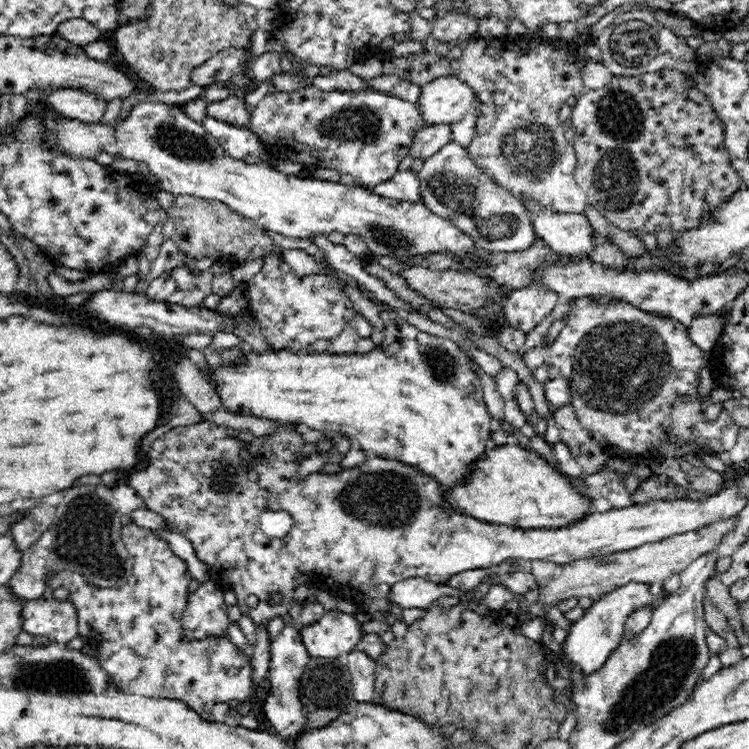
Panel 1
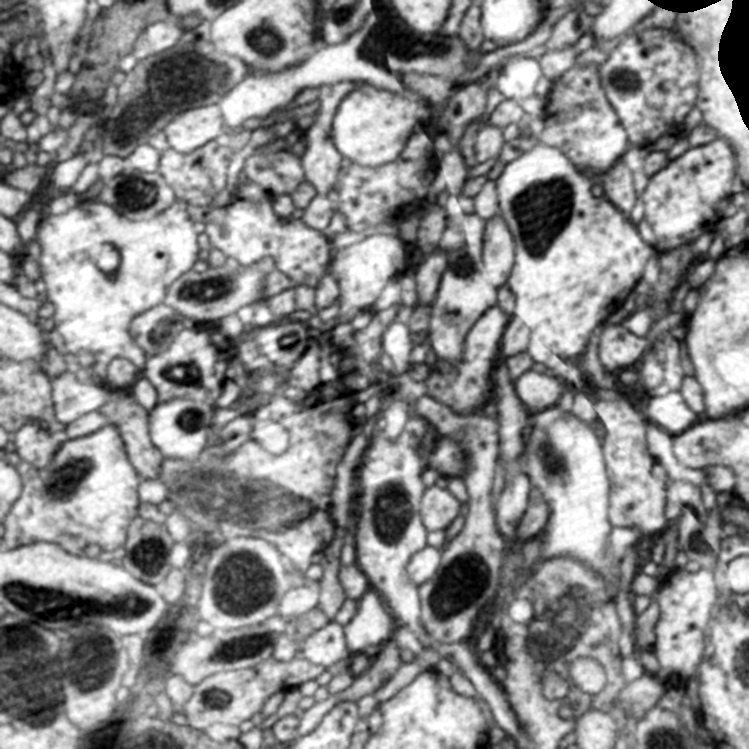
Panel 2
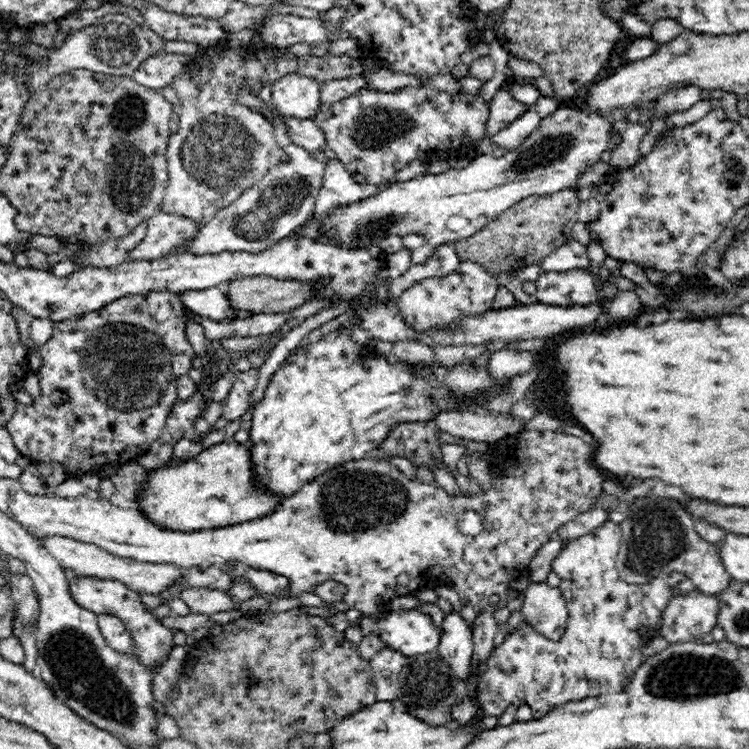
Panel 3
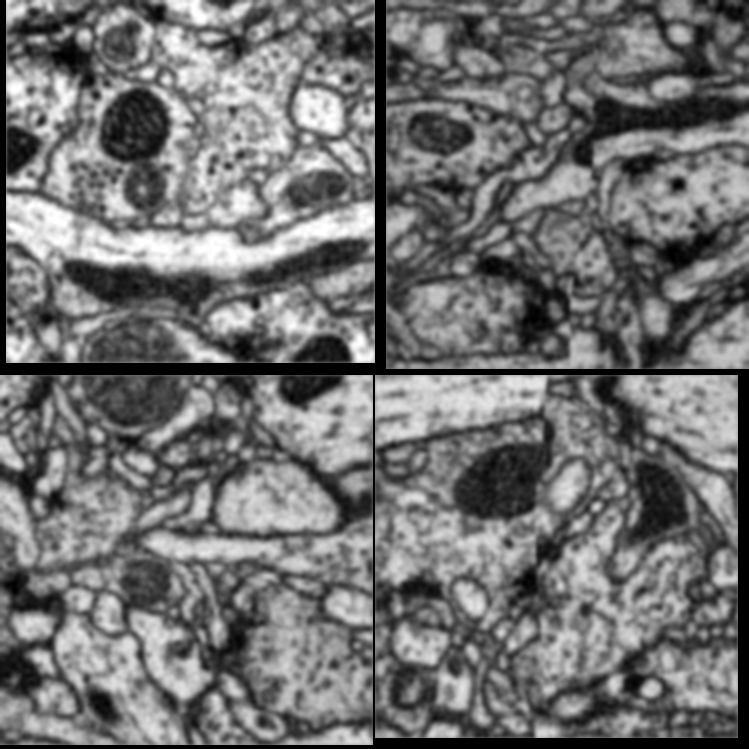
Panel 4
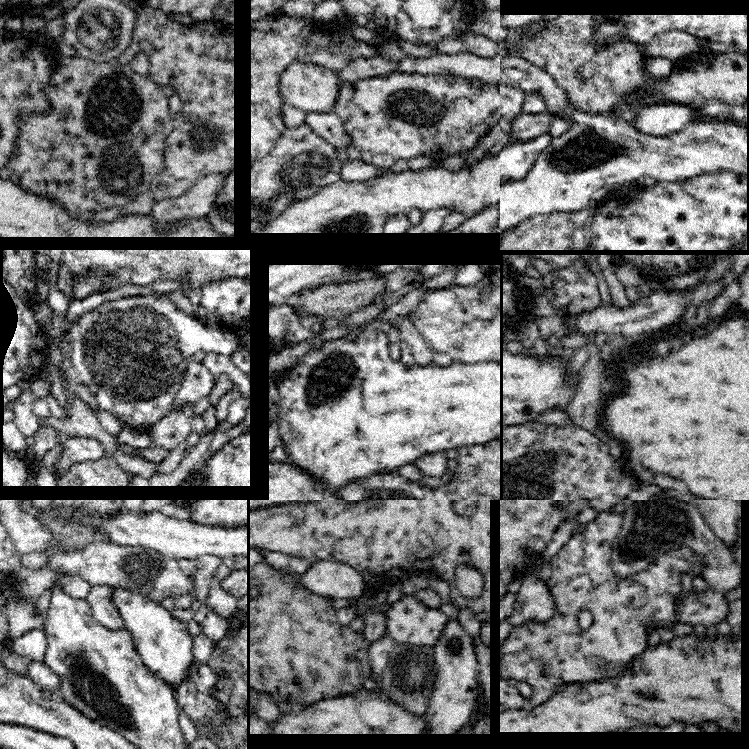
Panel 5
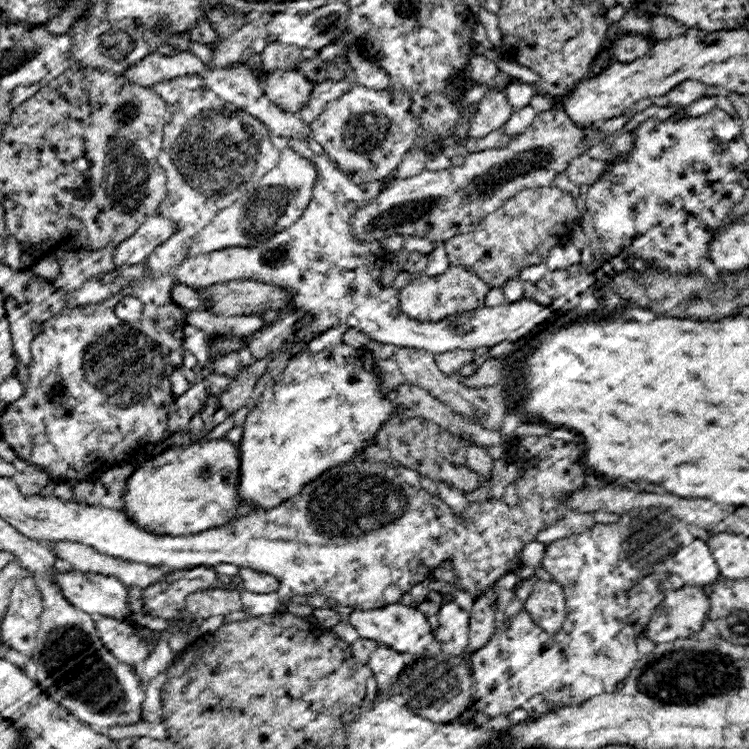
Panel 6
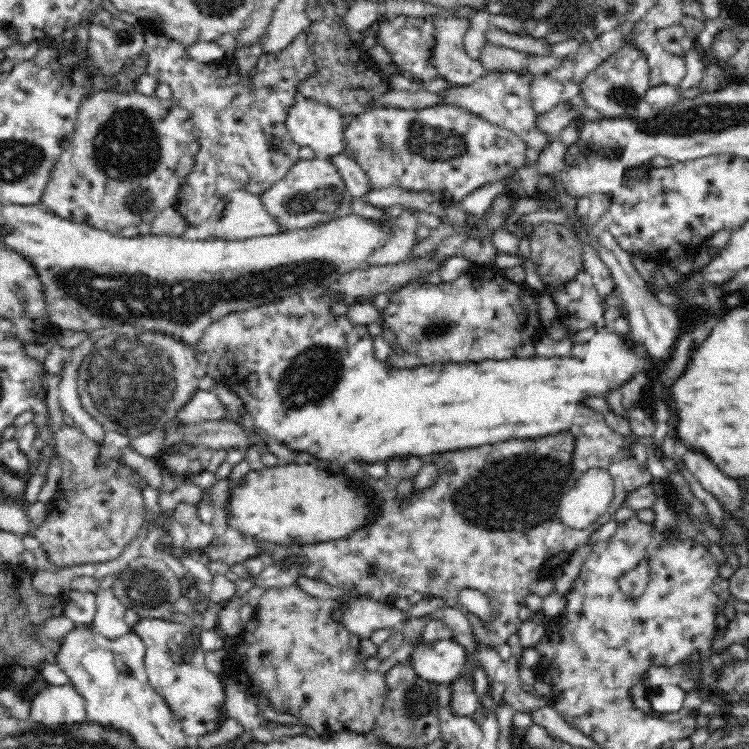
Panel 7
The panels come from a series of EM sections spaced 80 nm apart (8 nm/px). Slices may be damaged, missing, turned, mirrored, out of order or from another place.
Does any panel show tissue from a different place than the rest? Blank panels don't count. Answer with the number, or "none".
2

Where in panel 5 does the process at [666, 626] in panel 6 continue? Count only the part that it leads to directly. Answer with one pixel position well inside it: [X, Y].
[703, 609]

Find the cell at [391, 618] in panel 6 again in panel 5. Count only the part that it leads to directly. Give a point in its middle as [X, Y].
[410, 622]

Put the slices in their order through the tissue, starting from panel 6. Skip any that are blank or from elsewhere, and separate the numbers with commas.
6, 3, 1, 5, 4, 7

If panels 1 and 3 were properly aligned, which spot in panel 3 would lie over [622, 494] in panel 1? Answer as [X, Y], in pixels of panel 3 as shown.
[126, 494]

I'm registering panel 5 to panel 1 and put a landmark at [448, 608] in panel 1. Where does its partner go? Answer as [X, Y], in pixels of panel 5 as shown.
[290, 592]

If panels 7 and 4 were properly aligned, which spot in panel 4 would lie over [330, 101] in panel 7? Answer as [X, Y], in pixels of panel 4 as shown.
[339, 88]

